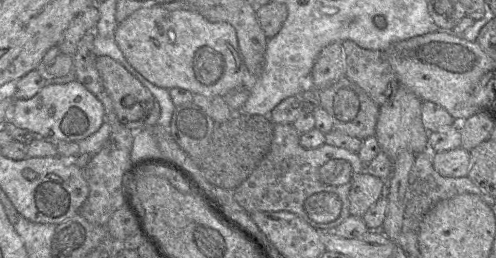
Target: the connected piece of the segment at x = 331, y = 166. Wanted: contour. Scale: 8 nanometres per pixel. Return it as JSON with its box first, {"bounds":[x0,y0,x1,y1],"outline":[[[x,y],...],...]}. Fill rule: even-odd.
{"bounds":[233,123,365,232],"outline":[[[274,123],[273,140],[268,154],[263,158],[263,160],[256,167],[256,169],[250,174],[250,176],[241,185],[239,185],[236,189],[233,190],[233,197],[235,201],[249,214],[263,211],[288,211],[298,215],[309,225],[311,225],[312,227],[316,228],[321,232],[332,232],[339,224],[341,224],[350,215],[349,200],[348,200],[349,191],[356,176],[364,171],[365,163],[361,161],[357,153],[349,151],[344,148],[331,146],[325,143],[315,149],[305,149],[300,145],[300,135],[301,134],[293,127],[292,124]]]}

